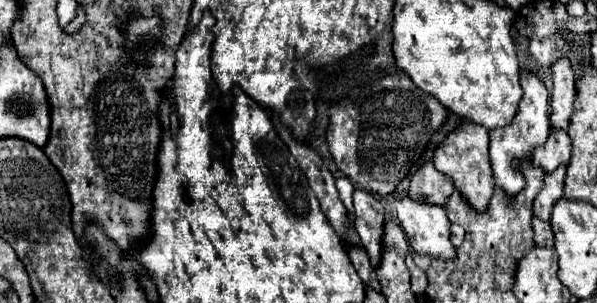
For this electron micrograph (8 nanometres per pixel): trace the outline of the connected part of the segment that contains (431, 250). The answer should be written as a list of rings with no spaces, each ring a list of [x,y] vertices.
[[[398,194],[396,196],[396,216],[400,220],[400,226],[404,228],[408,242],[414,252],[426,254],[432,260],[454,260],[456,258],[456,248],[450,242],[450,220],[446,218],[446,210],[442,206],[426,204],[426,202],[414,202],[408,196]]]

